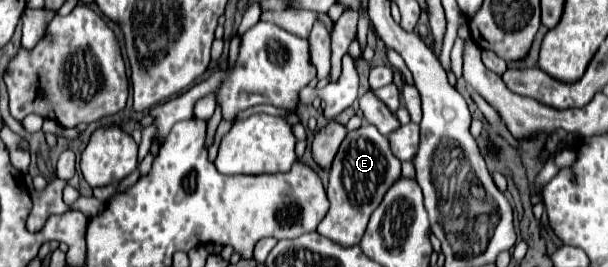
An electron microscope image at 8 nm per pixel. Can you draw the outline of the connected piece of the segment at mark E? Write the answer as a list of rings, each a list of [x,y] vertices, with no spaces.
[[[363,123],[363,127],[349,131],[331,167],[327,187],[331,207],[323,217],[323,221],[319,223],[317,233],[345,247],[359,245],[371,213],[377,209],[385,191],[397,181],[399,175],[401,175],[401,161],[397,161],[397,157],[389,151],[387,137],[377,133],[377,129],[369,123]]]

